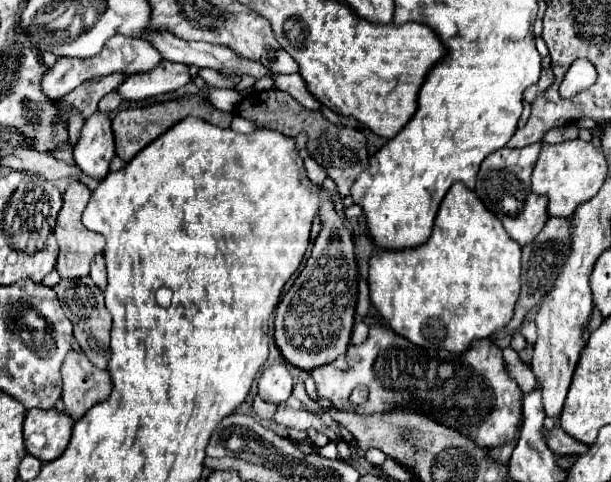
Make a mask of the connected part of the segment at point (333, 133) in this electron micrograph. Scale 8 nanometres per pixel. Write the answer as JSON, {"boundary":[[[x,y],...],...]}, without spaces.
{"boundary":[[[281,90],[253,92],[253,94],[245,96],[235,106],[235,114],[243,116],[247,120],[253,120],[257,124],[263,124],[263,126],[267,126],[271,130],[277,130],[277,132],[281,132],[283,136],[289,136],[289,138],[295,138],[299,132],[305,132],[307,134],[305,150],[309,152],[309,156],[315,158],[315,162],[319,162],[319,166],[323,166],[327,176],[335,182],[343,206],[351,206],[353,204],[351,194],[349,194],[351,184],[369,166],[369,154],[367,154],[367,146],[365,146],[365,136],[359,130],[331,124],[319,110],[307,110],[305,106],[301,106],[299,102],[295,102],[289,94],[285,94]]]}

